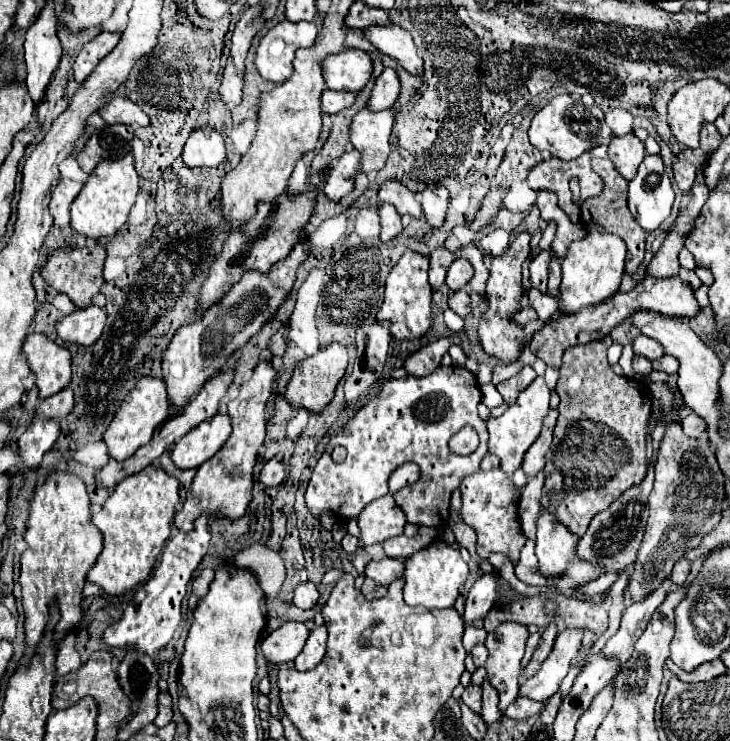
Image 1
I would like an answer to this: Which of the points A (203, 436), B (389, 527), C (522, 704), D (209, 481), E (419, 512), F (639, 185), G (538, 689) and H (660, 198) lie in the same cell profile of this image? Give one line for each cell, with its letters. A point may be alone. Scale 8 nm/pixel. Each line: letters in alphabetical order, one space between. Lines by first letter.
A
B
C
D
E
F H
G

